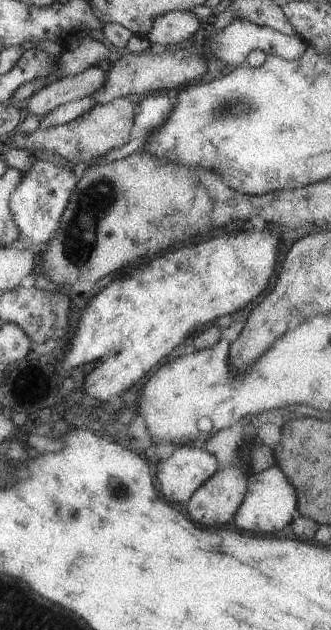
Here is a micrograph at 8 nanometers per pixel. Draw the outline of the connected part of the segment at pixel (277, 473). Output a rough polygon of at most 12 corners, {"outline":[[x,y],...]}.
{"outline":[[277,465],[248,473],[232,523],[275,533],[297,513]]}

